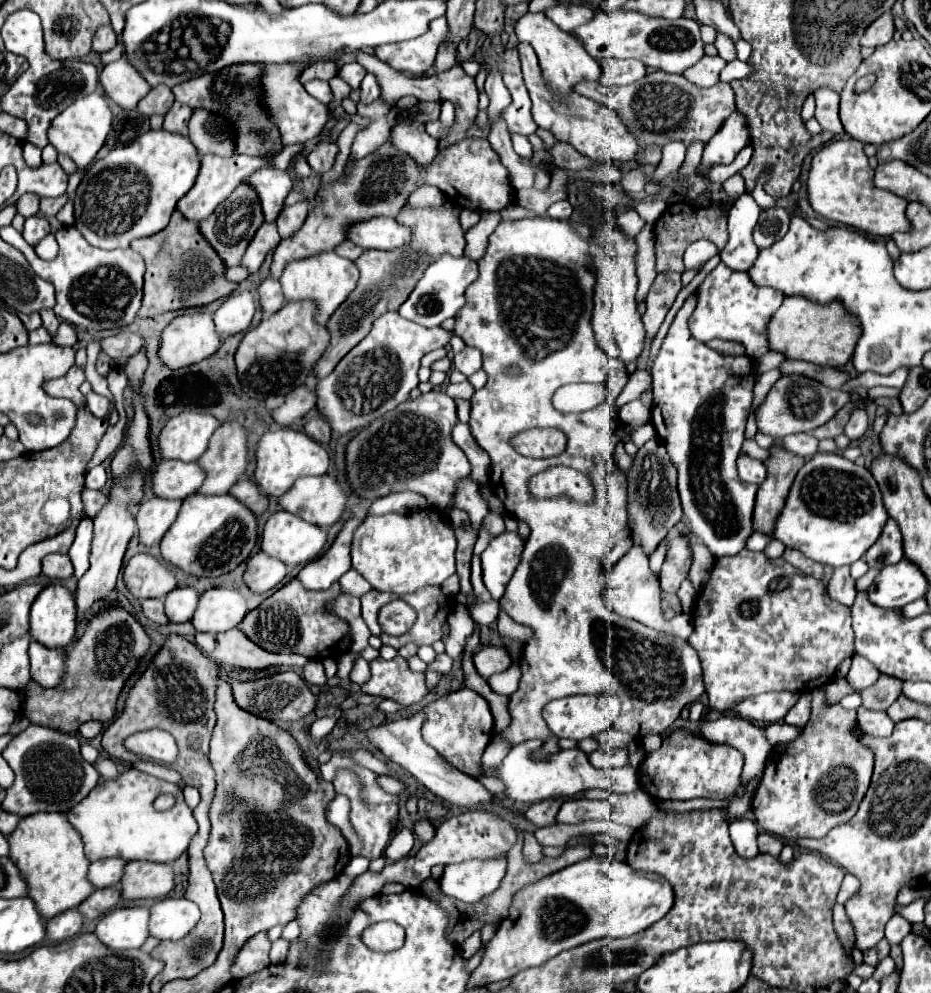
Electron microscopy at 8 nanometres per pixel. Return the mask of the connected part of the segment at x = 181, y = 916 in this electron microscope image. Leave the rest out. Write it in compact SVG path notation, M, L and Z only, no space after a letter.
M165 898L149 908L149 934L159 940L181 940L199 922L197 904L185 898Z

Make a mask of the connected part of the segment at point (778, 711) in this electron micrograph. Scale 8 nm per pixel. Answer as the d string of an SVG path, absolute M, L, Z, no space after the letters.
M769 692L769 694L753 696L753 698L739 702L733 708L733 712L737 716L755 720L759 724L771 724L771 722L783 720L783 716L797 702L797 698L799 694L795 692Z

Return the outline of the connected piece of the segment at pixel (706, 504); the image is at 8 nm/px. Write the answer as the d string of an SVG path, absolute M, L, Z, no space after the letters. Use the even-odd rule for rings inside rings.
M689 296L673 318L667 336L659 348L657 358L651 364L653 376L653 410L651 424L659 438L667 444L667 452L679 470L679 496L683 500L683 514L689 522L689 530L697 536L715 558L739 554L753 530L753 506L757 486L739 478L735 460L741 454L745 422L751 410L753 384L757 378L753 360L749 356L723 356L705 344L697 342L687 326L687 320L695 308L695 296Z

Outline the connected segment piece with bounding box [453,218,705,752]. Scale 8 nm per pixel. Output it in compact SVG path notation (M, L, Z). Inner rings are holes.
M531 218L531 220L501 220L501 224L495 228L495 232L489 236L489 248L487 248L487 254L477 262L479 264L479 278L467 288L465 292L465 306L459 308L459 312L455 314L455 328L453 332L457 336L463 338L465 344L471 344L475 348L479 348L483 352L483 370L487 372L487 384L479 390L475 390L473 398L471 398L471 420L469 420L469 426L471 426L471 432L477 440L477 444L489 454L491 458L491 476L489 476L489 486L491 490L495 492L495 496L503 502L505 510L511 512L511 516L515 518L521 518L529 524L531 528L531 534L527 538L527 544L525 544L525 550L523 550L523 556L521 556L521 564L517 566L509 586L507 586L507 592L505 596L499 600L499 604L503 606L503 610L517 622L521 624L529 624L535 634L533 638L525 644L525 650L523 650L523 656L521 656L521 670L523 670L523 676L521 676L521 682L519 682L519 688L517 692L513 692L509 696L509 714L511 714L511 724L499 732L497 736L507 740L511 746L515 744L521 744L525 740L533 740L533 738L539 738L543 740L543 746L545 750L553 750L557 752L559 746L559 738L547 728L543 716L541 716L541 710L547 702L555 700L555 698L563 698L563 696L571 696L571 694L599 694L599 692L605 692L605 694L619 694L625 690L625 704L621 706L621 714L619 714L619 720L613 724L615 730L621 730L621 732L627 732L631 734L635 740L643 740L647 734L663 734L681 714L681 710L687 706L687 704L693 704L697 702L703 694L705 694L705 684L703 684L703 672L701 672L701 662L699 662L699 656L695 654L695 648L689 646L689 642L681 640L681 638L675 638L675 636L669 636L665 632L659 632L659 630L653 630L653 628L647 628L635 620L627 620L627 618L621 618L617 616L615 612L611 612L607 608L607 604L603 604L603 588L605 588L605 582L603 582L603 556L607 554L607 550L613 548L613 538L619 536L619 532L623 530L623 524L627 524L627 490L625 490L625 474L615 466L615 460L613 460L613 442L611 442L611 424L613 420L609 418L609 414L613 412L613 400L619 396L619 392L623 390L625 382L627 382L627 374L625 374L625 366L619 364L619 362L613 362L607 358L607 354L595 344L595 332L591 328L591 312L593 312L593 286L595 286L595 278L583 268L583 260L585 260L585 254L587 254L587 244L583 238L579 238L575 234L575 230L571 228L569 222L559 222L559 220L553 220L553 218ZM509 368L521 368L519 374L507 374ZM571 382L601 382L607 386L607 400L593 408L593 410L587 410L587 412L559 412L553 408L551 404L551 398L553 398L553 392L563 386L563 384L571 384ZM537 426L551 426L551 428L561 428L567 436L567 448L565 452L561 452L559 456L553 456L553 458L543 458L543 460L533 460L533 458L525 458L525 456L519 456L509 444L507 440L515 434L515 432L521 432L521 430L527 430L527 428L537 428ZM607 462L607 468L603 468L603 472L597 472L597 466ZM551 466L569 466L573 470L579 470L583 472L591 482L595 482L595 500L593 504L579 504L571 498L565 498L565 496L559 496L559 498L535 498L529 494L529 478L551 468Z

